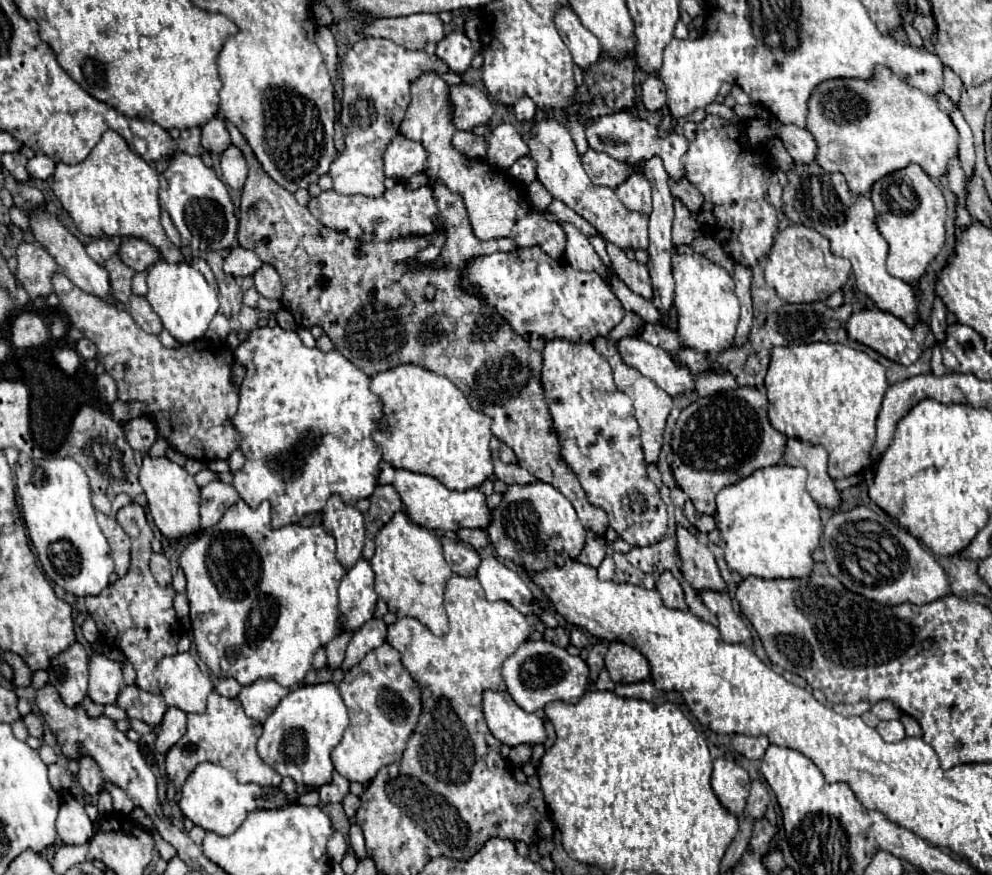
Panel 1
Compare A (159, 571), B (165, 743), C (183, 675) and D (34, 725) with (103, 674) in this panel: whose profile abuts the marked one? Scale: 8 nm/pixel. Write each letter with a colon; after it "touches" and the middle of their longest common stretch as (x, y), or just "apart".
A: apart
B: apart
C: apart
D: apart

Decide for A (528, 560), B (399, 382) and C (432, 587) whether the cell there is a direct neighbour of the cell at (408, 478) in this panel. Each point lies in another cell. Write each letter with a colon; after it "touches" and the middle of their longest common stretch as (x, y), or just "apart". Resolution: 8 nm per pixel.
A: touches (490, 519)
B: touches (430, 476)
C: touches (418, 524)

